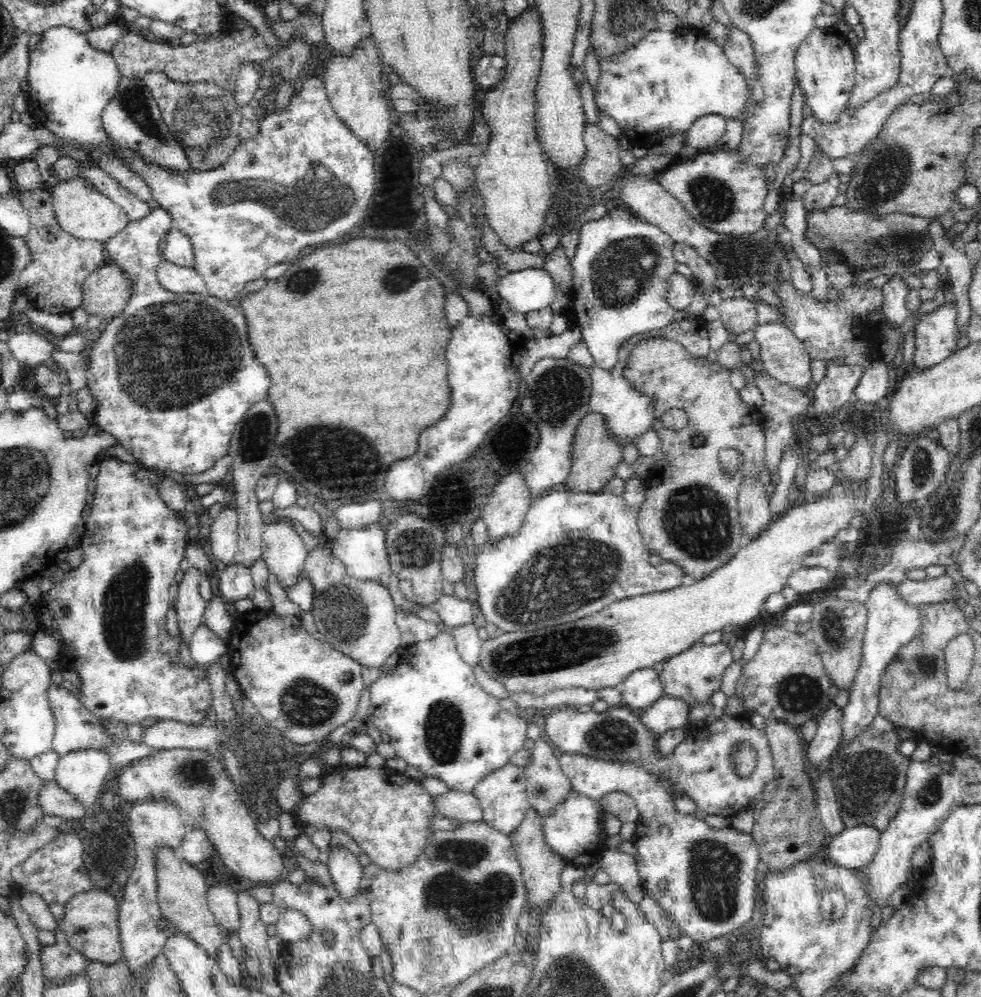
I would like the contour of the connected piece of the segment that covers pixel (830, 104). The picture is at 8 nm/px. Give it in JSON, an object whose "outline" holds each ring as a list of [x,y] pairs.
{"outline":[[[815,28],[796,52],[795,59],[796,84],[804,93],[803,106],[808,106],[812,116],[821,120],[822,124],[838,120],[847,108],[855,86],[855,56],[846,36],[832,30]]]}

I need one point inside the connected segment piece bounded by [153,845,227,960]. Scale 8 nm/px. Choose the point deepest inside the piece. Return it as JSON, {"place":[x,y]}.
{"place":[182,891]}

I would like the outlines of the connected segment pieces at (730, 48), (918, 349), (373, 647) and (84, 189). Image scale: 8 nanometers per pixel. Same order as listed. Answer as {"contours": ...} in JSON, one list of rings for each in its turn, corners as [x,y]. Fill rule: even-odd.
{"contours":[[[[728,29],[729,35],[723,46],[724,53],[732,65],[735,65],[746,80],[754,78],[756,72],[756,59],[753,58],[753,45],[742,30]]],[[[940,305],[936,310],[922,315],[912,328],[914,332],[914,354],[911,369],[924,370],[957,350],[958,338],[958,309],[957,305]]],[[[319,545],[308,552],[304,570],[315,589],[311,612],[316,628],[336,650],[364,668],[379,668],[394,651],[401,651],[401,633],[396,625],[398,608],[384,585],[360,582],[348,576],[345,566],[333,557],[330,550]]],[[[74,175],[72,178],[58,179],[53,188],[53,209],[57,221],[64,232],[80,240],[94,240],[101,243],[116,236],[131,220],[126,211],[111,198],[100,191],[86,175]]]]}

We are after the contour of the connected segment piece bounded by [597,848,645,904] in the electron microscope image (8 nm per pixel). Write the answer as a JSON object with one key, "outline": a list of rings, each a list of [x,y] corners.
{"outline":[[[606,848],[597,863],[606,871],[609,879],[624,890],[630,901],[638,904],[643,899],[645,892],[631,854]]]}

